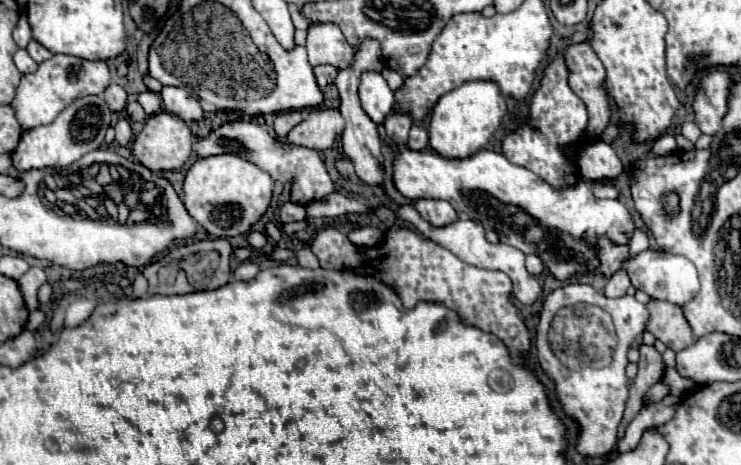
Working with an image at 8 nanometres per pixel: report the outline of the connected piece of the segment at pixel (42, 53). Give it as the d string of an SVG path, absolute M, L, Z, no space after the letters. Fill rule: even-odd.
M31 40L31 42L29 42L27 52L29 52L29 56L31 56L37 64L41 64L43 60L47 60L47 58L51 58L51 56L53 56L45 46L41 46L41 44L39 44L39 42L35 42L35 40Z

